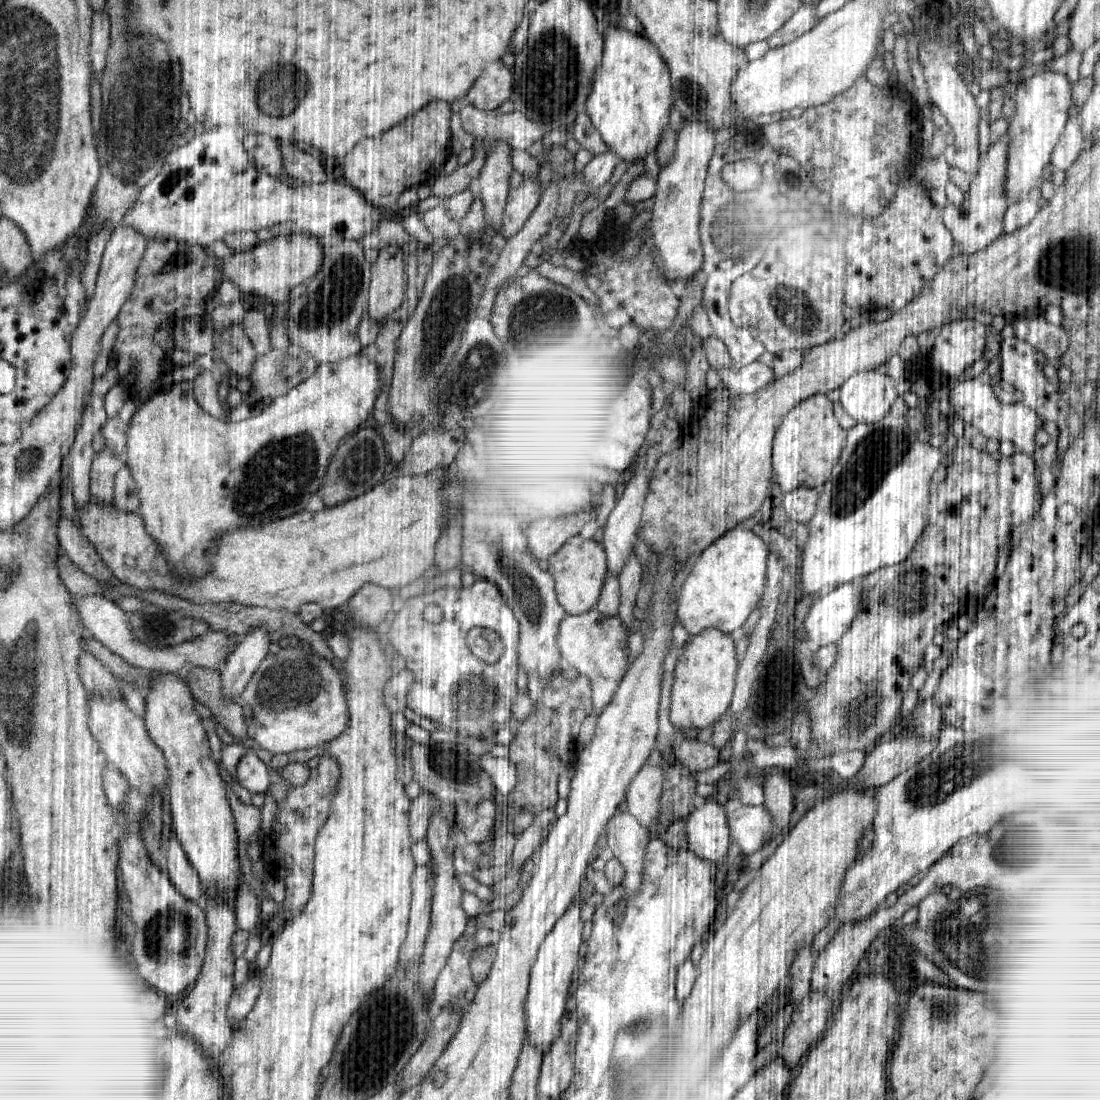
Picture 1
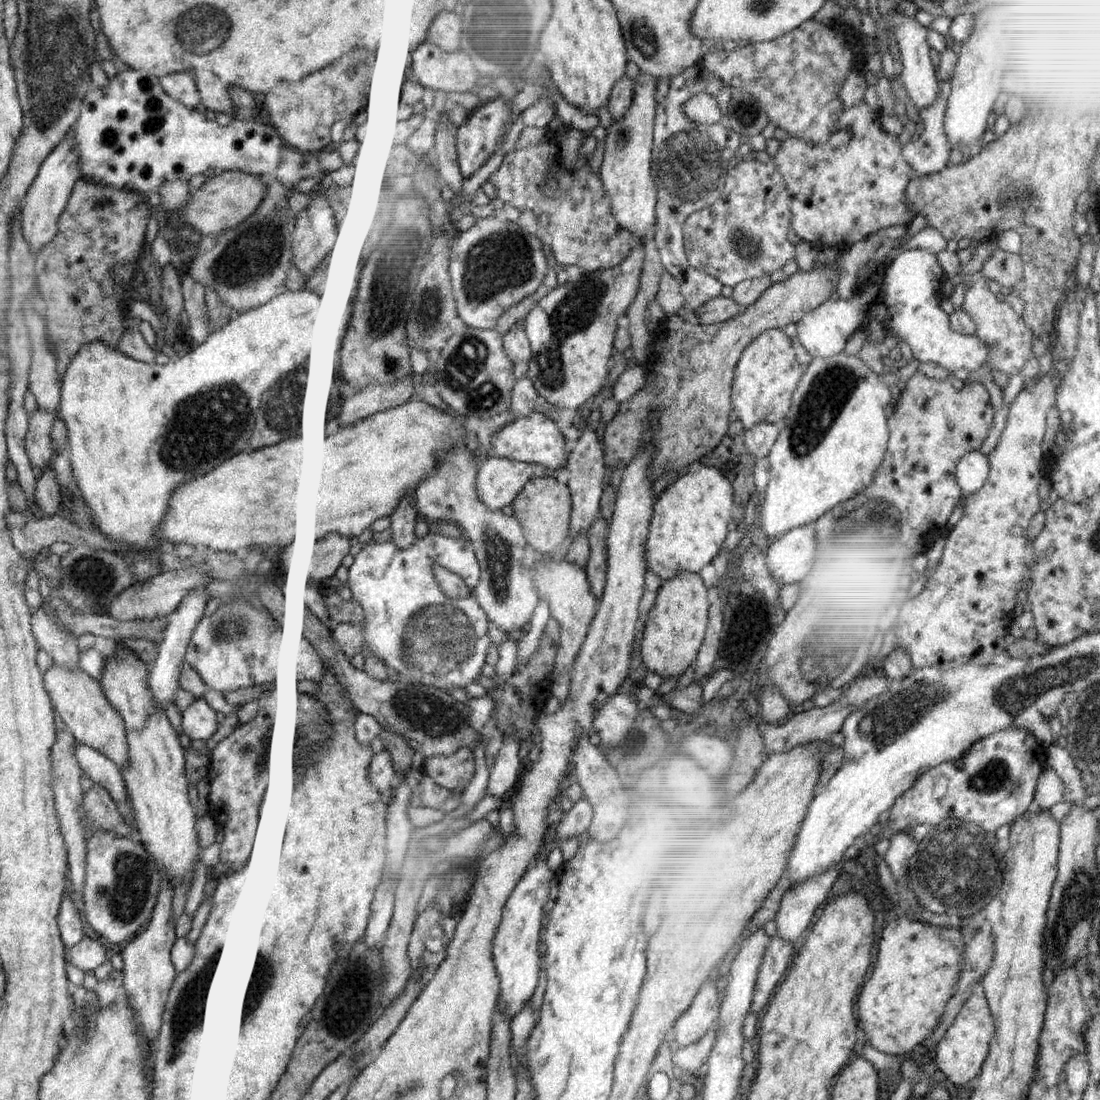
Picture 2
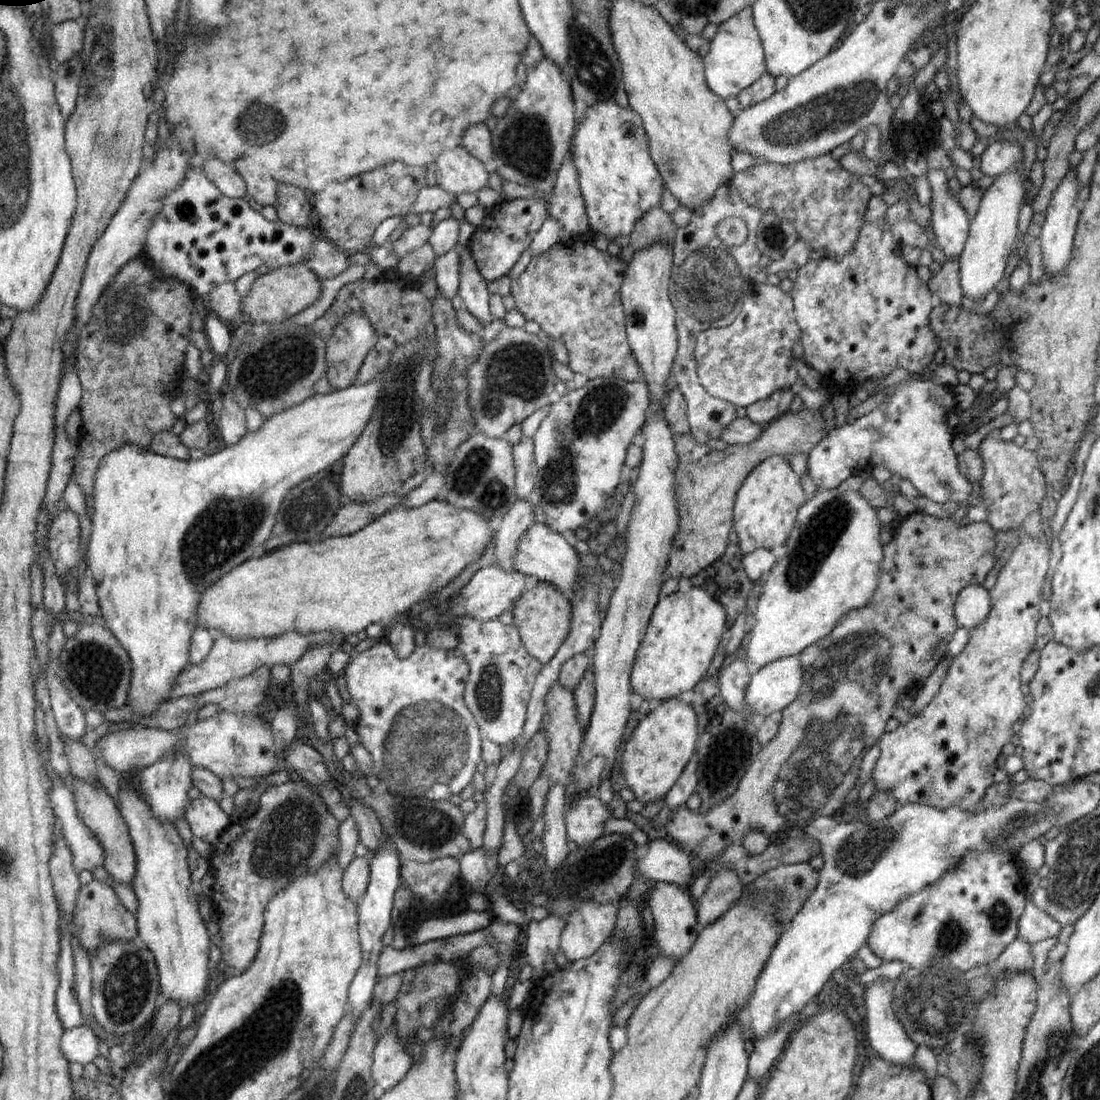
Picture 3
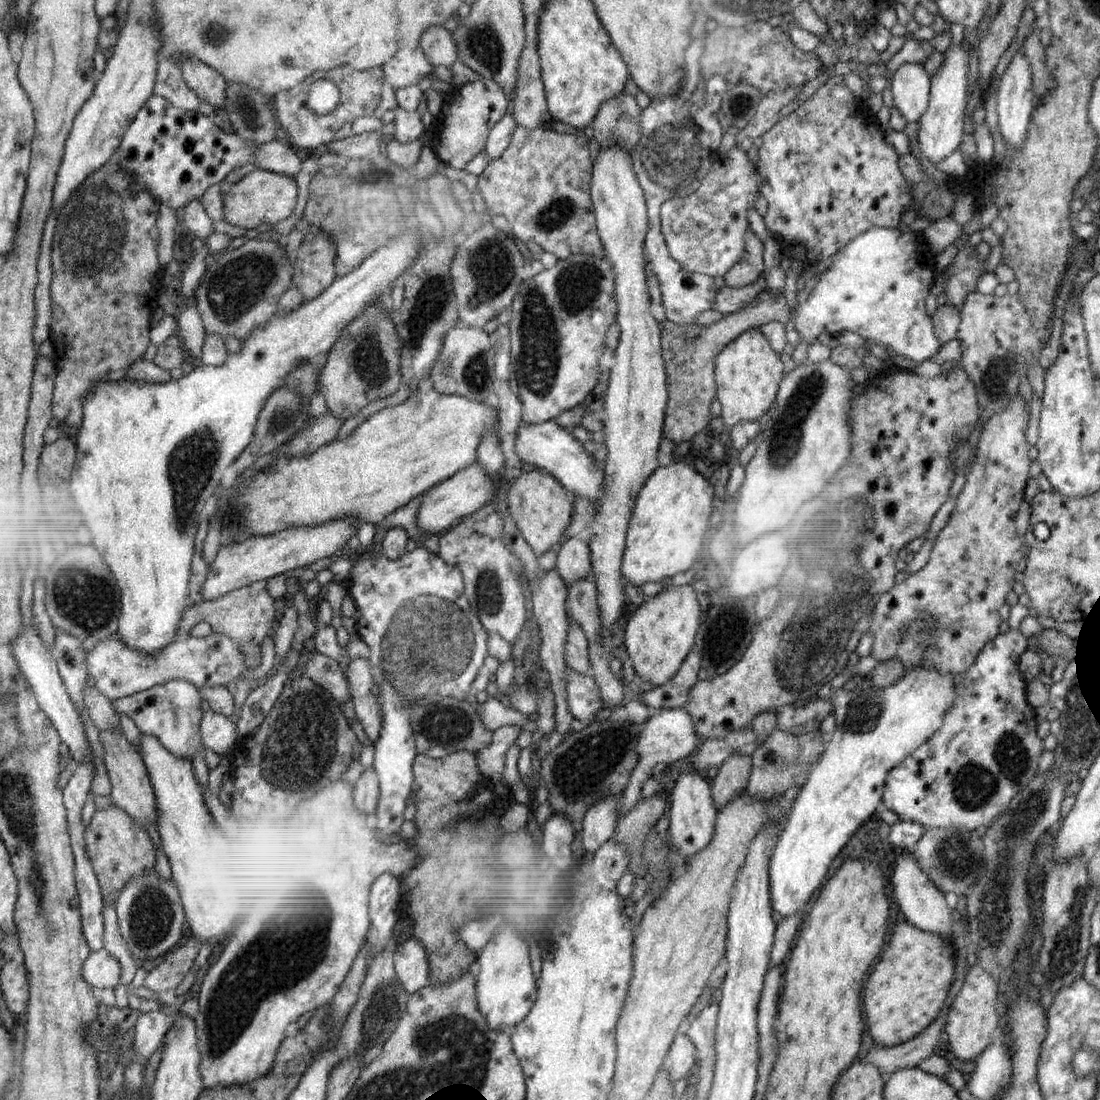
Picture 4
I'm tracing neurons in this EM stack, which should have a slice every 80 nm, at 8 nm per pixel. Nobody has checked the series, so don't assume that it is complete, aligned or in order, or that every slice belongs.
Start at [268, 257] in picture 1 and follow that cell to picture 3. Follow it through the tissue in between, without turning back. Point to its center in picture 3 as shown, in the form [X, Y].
[283, 293]

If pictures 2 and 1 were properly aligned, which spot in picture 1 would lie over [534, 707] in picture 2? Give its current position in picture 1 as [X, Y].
[563, 767]

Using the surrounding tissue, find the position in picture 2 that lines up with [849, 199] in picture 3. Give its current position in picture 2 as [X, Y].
[825, 71]

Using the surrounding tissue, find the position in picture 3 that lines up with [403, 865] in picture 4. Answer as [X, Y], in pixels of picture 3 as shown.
[382, 967]

